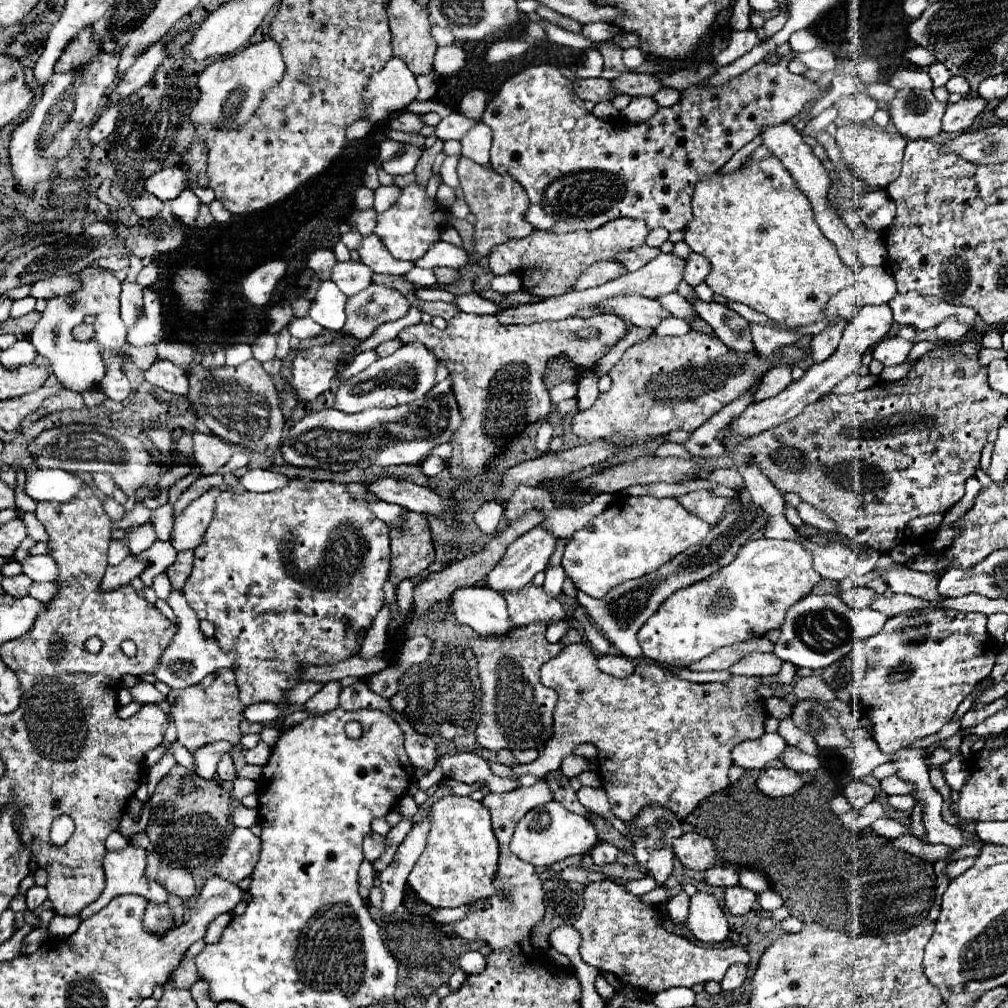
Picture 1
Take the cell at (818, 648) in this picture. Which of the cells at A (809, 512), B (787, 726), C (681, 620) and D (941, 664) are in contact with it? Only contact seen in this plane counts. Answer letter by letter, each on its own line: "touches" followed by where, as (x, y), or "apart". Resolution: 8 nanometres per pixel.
A: apart
B: apart
C: touches (790, 606)
D: touches (883, 625)

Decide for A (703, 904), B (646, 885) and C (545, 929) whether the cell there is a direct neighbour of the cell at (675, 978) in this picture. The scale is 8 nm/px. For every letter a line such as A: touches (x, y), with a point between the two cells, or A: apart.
A: touches (703, 944)
B: touches (629, 892)
C: touches (583, 905)

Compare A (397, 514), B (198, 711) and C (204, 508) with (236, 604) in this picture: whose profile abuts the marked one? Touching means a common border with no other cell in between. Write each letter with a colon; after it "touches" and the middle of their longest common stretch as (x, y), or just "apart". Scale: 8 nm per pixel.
A: touches (378, 518)
B: touches (237, 689)
C: touches (209, 523)

